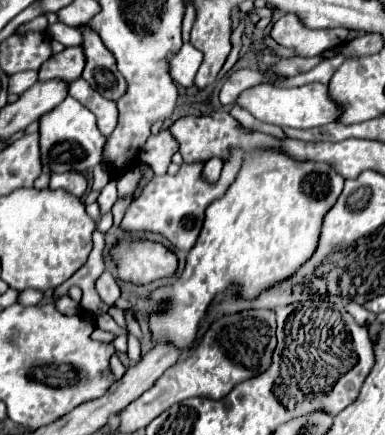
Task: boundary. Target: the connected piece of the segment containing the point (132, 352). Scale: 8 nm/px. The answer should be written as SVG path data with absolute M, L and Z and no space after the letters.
M128 333L128 356L132 363L136 363L141 358L140 341L131 333Z

